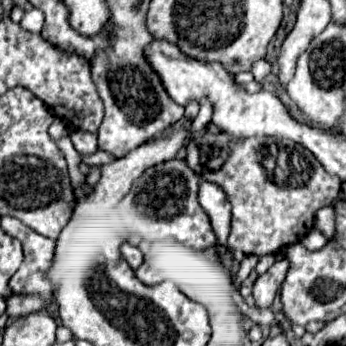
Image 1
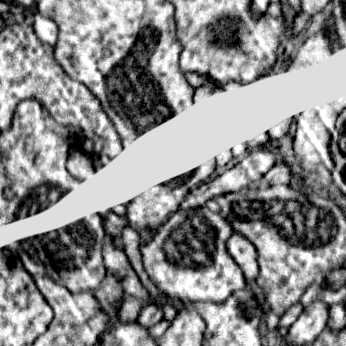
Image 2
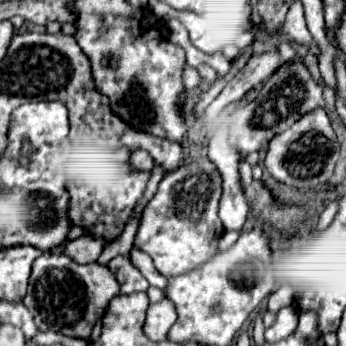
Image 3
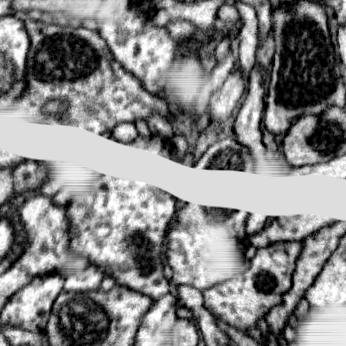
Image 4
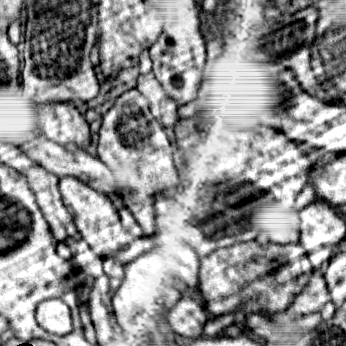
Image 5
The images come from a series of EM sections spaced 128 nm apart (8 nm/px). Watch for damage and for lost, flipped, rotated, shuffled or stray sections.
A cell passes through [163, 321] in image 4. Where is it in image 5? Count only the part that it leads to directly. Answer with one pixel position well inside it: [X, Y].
[183, 264]

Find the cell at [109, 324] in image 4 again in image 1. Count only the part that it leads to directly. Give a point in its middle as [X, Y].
[38, 251]

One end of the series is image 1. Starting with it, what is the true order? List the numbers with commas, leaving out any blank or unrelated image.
1, 2, 3, 4, 5

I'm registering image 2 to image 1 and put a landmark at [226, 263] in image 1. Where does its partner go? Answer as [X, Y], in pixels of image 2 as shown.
[250, 320]

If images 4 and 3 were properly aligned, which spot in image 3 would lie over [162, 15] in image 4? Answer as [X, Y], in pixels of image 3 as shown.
[149, 42]

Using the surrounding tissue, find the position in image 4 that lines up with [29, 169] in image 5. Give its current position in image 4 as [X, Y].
[335, 227]

